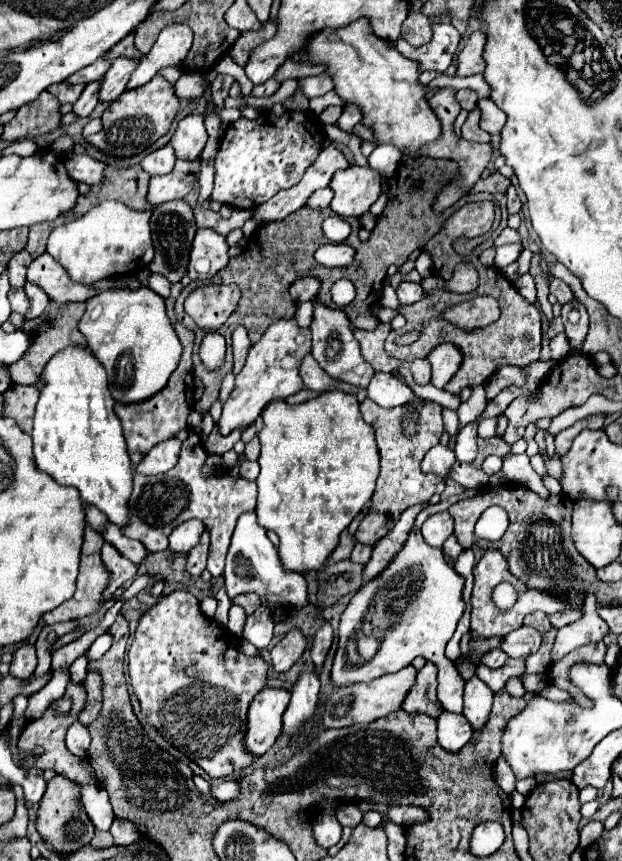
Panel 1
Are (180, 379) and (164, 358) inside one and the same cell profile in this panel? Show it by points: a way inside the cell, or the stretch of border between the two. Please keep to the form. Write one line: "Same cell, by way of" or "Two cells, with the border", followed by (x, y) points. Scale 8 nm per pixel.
Two cells, with the border (156, 393), (159, 393), (160, 389), (163, 389), (164, 385), (168, 384), (171, 374), (179, 365), (182, 356), (182, 346), (177, 334)

